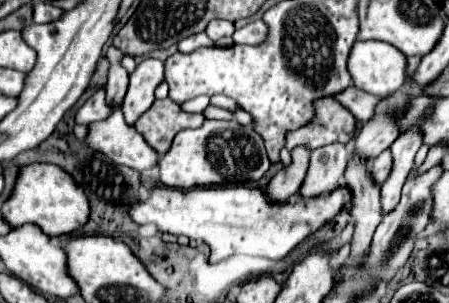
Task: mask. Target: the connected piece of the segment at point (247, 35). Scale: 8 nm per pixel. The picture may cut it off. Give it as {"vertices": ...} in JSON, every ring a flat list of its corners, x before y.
{"vertices":[[255,20,255,22,249,22,247,26,235,30,233,42,235,44,251,44,251,46,255,46,255,44,261,44,265,40,265,36,267,36,265,22]]}

